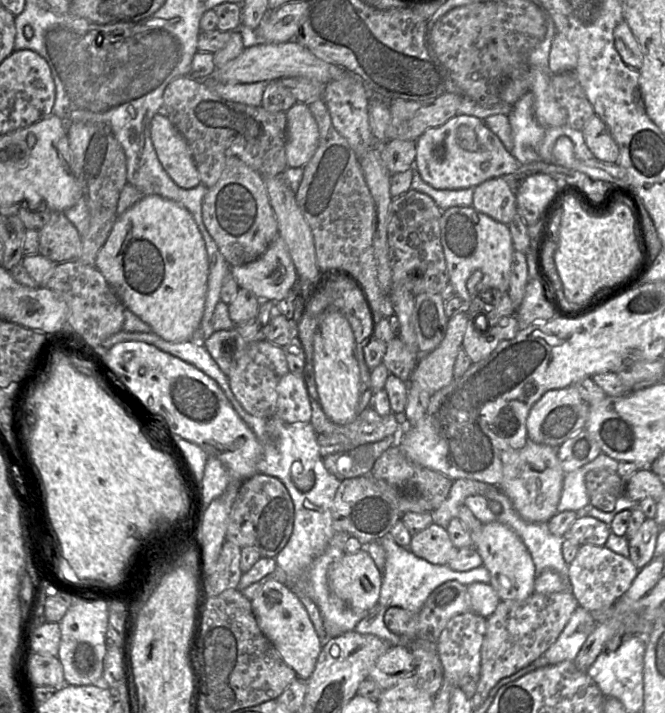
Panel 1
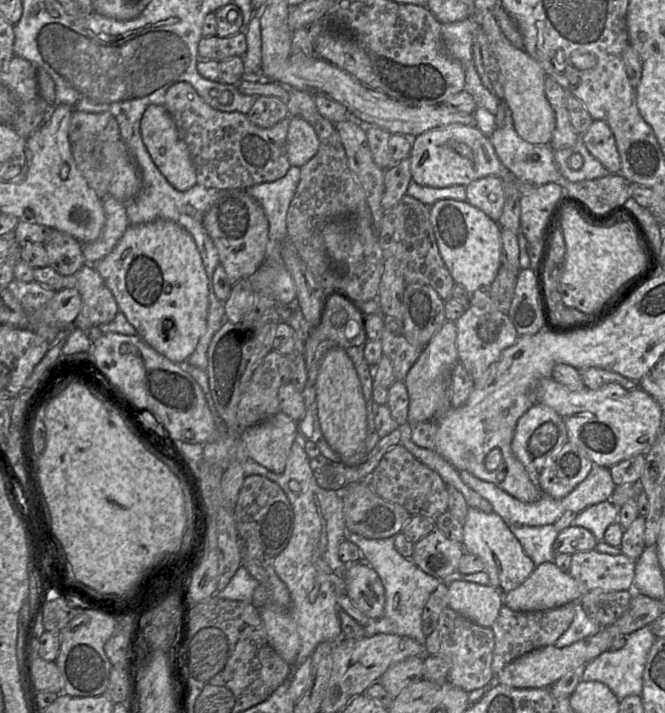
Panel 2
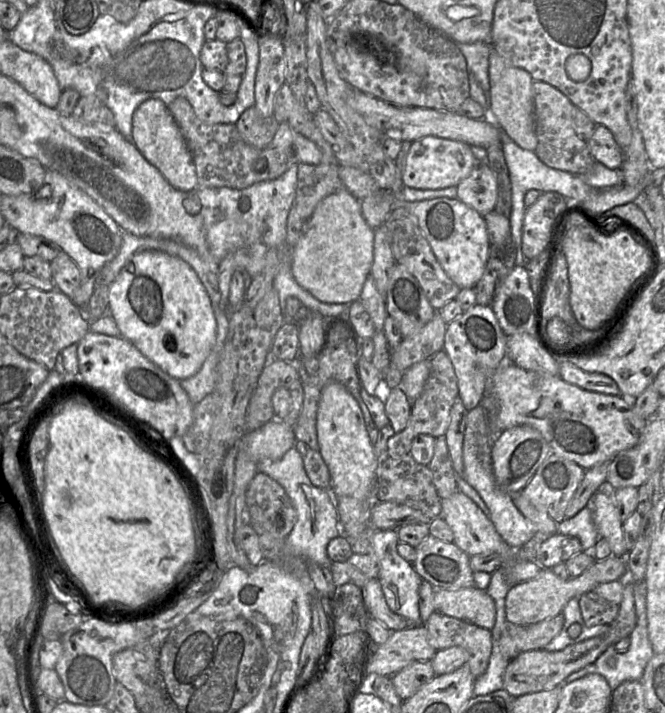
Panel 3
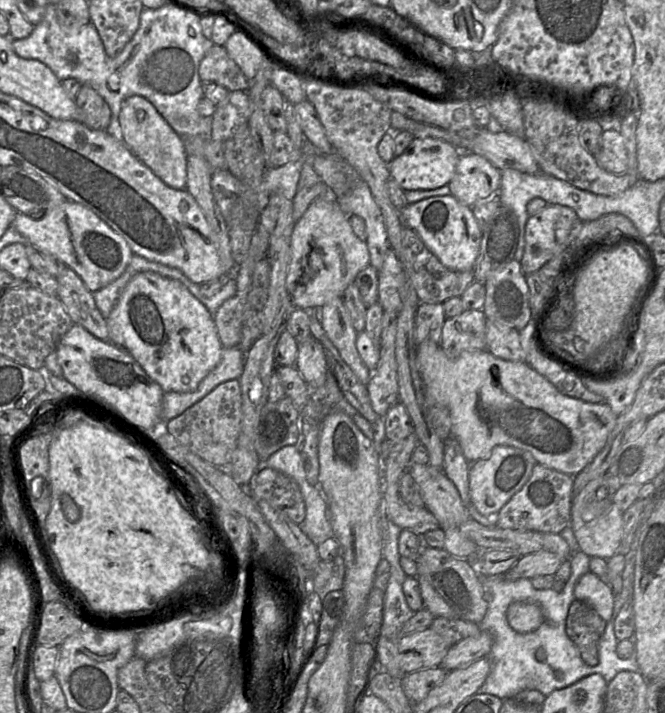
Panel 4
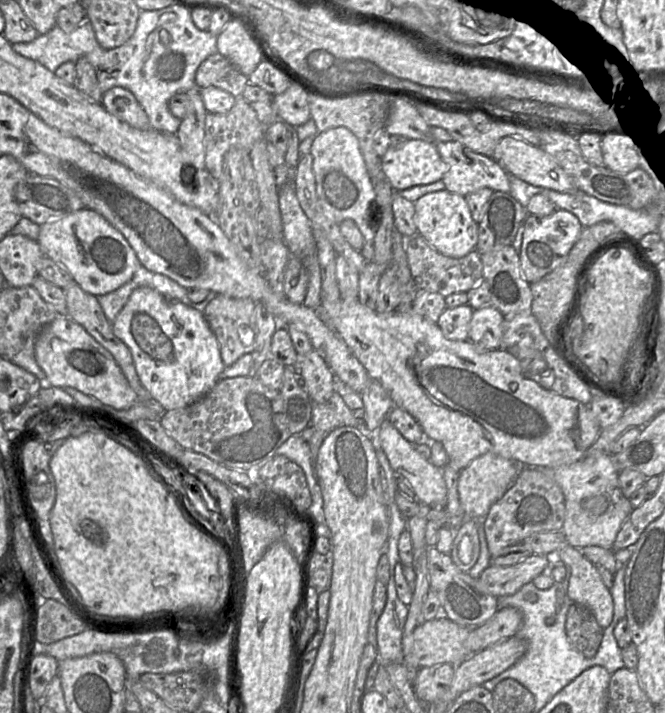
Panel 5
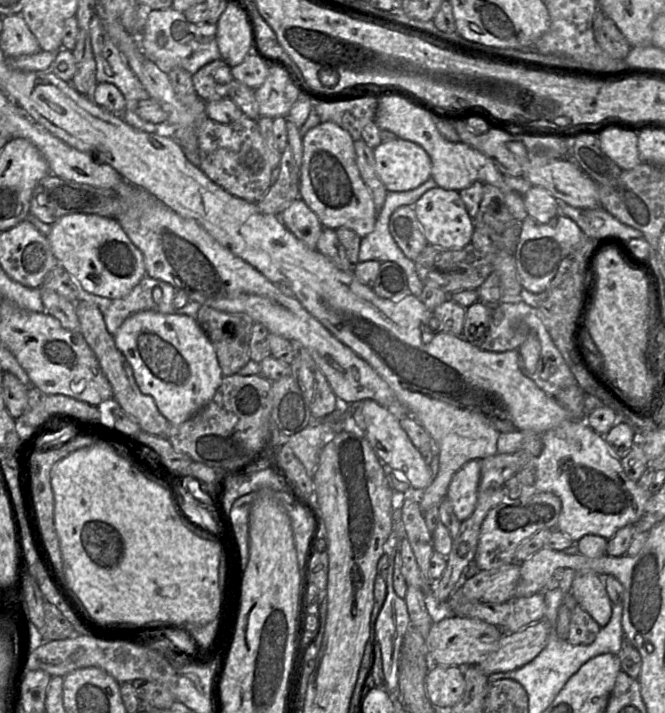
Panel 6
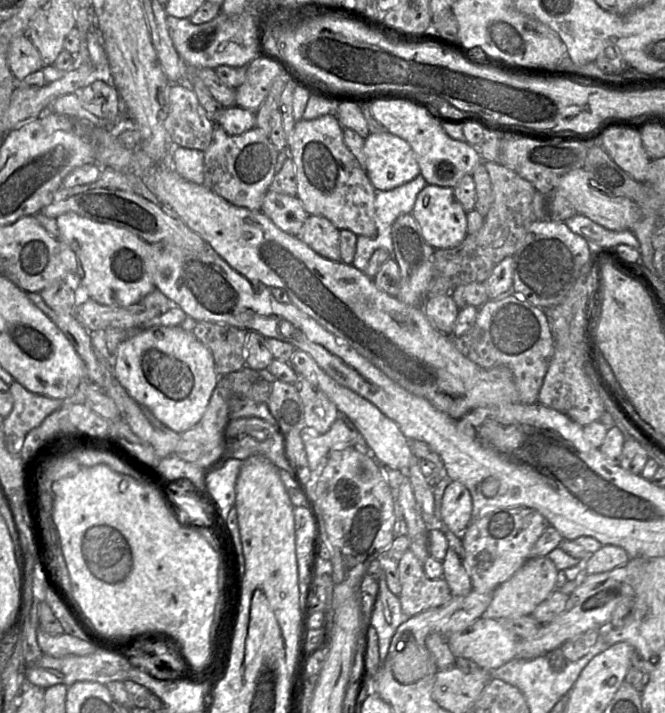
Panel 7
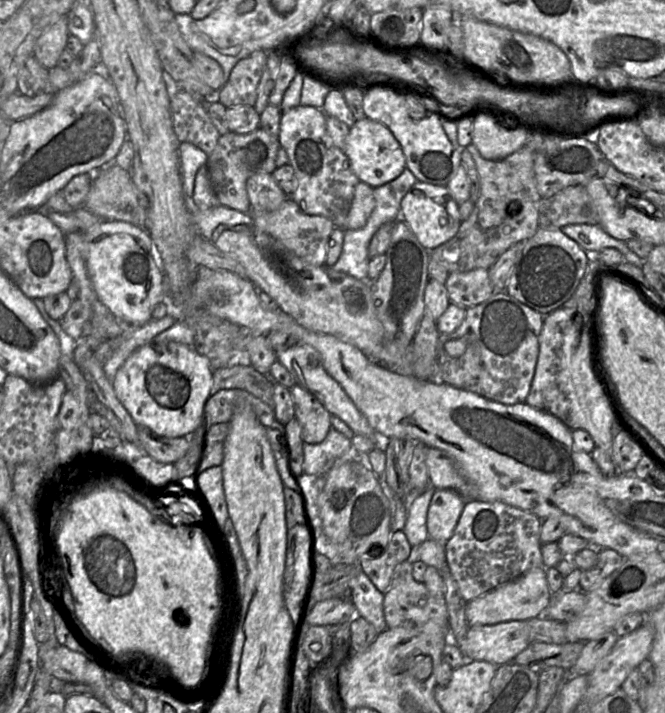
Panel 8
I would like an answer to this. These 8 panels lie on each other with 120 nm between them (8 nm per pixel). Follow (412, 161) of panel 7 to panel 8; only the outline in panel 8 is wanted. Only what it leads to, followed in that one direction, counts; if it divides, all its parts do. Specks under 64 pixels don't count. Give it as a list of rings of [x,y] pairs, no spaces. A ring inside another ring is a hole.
[[[367,117],[356,120],[353,126],[350,127],[344,153],[348,157],[351,169],[359,181],[372,188],[389,183],[406,169],[405,155],[393,133],[383,124]]]

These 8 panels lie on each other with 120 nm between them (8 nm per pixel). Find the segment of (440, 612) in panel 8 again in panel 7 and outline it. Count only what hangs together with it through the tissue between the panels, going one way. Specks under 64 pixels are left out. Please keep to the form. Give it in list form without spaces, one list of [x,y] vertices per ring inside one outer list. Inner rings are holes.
[[[408,549],[398,564],[401,609],[409,617],[447,603],[453,596],[445,579],[429,579],[414,553]]]

